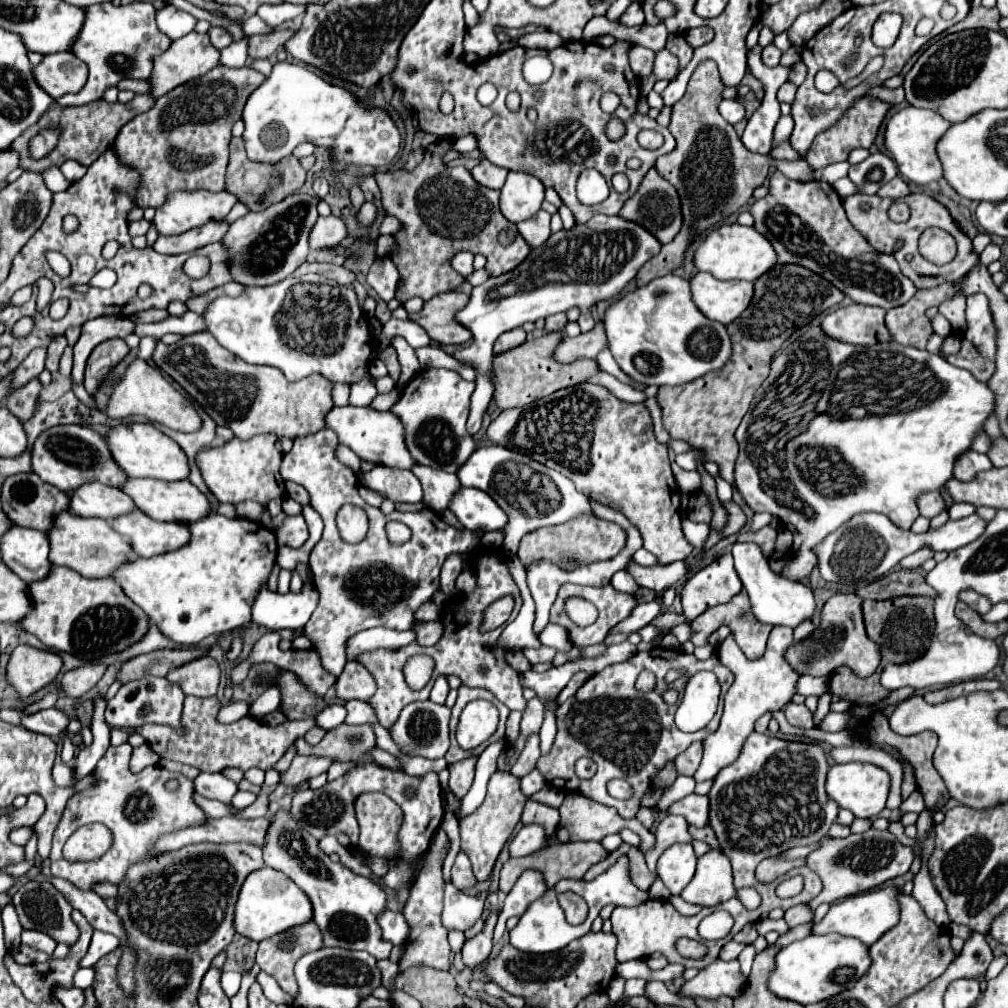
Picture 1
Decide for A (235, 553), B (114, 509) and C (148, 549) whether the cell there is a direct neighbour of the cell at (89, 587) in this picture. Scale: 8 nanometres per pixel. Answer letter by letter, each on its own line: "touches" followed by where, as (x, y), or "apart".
A: touches (132, 600)
B: apart
C: apart

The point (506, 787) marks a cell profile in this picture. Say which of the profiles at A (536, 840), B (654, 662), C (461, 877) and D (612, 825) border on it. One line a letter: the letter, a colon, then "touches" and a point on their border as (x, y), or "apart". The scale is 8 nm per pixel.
A: touches (513, 833)
B: touches (557, 787)
C: touches (470, 865)
D: touches (562, 800)

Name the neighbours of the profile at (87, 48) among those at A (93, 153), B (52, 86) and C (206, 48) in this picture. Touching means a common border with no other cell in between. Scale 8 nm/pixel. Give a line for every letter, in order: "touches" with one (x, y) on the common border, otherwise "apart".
A: touches (77, 105)
B: touches (87, 75)
C: touches (156, 57)

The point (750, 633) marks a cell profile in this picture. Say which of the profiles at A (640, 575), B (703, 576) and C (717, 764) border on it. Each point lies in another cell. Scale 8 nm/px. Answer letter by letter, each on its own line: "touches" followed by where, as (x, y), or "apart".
A: apart
B: touches (716, 605)
C: touches (743, 652)

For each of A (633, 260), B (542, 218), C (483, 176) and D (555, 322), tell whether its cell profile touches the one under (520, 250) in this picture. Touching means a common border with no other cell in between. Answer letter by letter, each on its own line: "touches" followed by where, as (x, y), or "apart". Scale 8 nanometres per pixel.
A: touches (514, 266)
B: touches (522, 236)
C: touches (482, 184)
D: apart

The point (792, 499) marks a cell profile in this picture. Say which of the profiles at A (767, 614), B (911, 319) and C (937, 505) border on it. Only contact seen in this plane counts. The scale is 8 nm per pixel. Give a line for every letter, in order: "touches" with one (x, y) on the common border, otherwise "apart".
A: touches (786, 578)
B: touches (907, 345)
C: touches (920, 497)

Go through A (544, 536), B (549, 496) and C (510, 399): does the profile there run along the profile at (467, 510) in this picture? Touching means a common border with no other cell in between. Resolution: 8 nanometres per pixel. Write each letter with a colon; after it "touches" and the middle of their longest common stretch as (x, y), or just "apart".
A: apart
B: touches (493, 500)
C: apart

